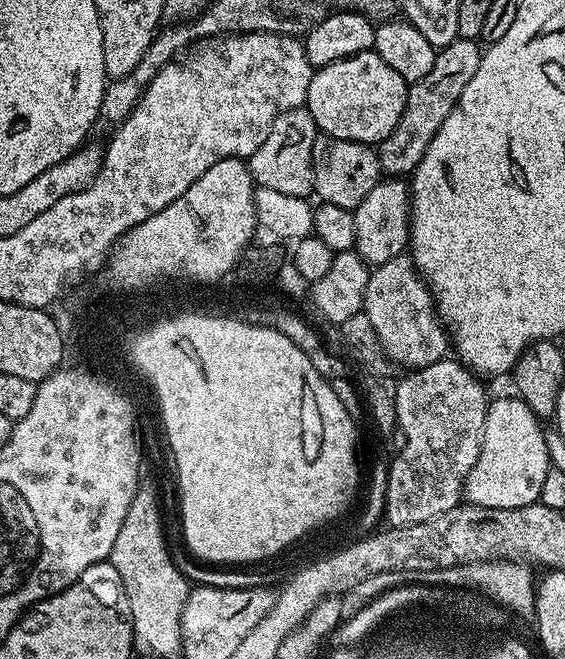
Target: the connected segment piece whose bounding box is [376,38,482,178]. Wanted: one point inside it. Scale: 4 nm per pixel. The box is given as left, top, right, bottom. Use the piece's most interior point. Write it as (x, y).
(428, 102)

